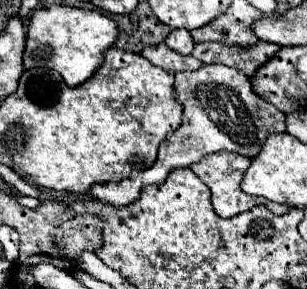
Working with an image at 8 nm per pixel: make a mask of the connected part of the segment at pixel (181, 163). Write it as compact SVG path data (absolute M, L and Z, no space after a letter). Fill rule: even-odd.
M201 66L193 72L177 72L175 90L183 104L183 124L159 146L155 164L147 170L133 170L131 176L121 182L93 184L93 188L87 192L93 200L115 204L115 208L129 206L133 200L137 200L143 186L161 184L175 168L189 168L197 160L215 152L235 152L247 158L255 158L267 136L285 132L285 114L257 96L247 76L237 68Z

